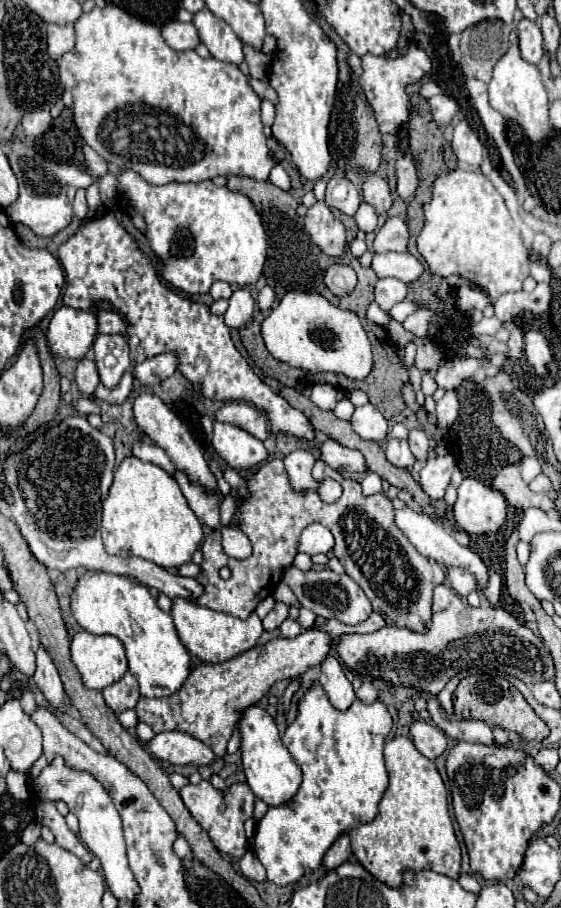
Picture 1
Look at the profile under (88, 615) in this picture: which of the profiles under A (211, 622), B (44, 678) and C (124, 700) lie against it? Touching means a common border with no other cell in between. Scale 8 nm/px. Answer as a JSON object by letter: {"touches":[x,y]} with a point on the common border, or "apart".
{"A":{"touches":[178,635]},"B":"apart","C":{"touches":[136,681]}}

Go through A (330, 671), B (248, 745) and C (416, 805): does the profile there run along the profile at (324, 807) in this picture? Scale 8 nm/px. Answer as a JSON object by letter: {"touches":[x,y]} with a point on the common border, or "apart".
{"A":{"touches":[331,703]},"B":{"touches":[299,769]},"C":{"touches":[383,792]}}

